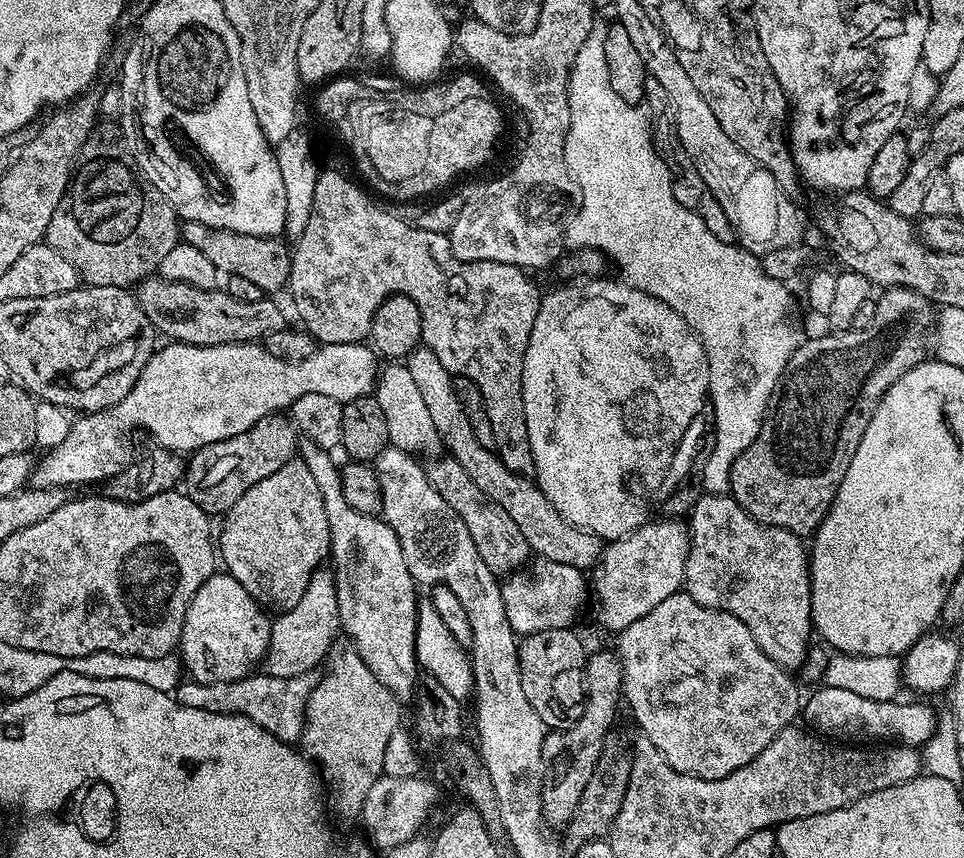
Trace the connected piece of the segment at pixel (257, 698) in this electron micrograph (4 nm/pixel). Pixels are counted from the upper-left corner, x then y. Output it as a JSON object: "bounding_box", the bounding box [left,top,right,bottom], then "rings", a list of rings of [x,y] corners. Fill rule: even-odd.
{"bounding_box":[174,674,313,745],"rings":[[[253,674],[234,682],[213,684],[203,684],[188,678],[177,686],[174,695],[179,704],[194,706],[194,710],[210,710],[218,714],[238,714],[250,718],[282,742],[295,745],[304,733],[304,711],[313,683],[311,675],[274,678],[267,674]]]}

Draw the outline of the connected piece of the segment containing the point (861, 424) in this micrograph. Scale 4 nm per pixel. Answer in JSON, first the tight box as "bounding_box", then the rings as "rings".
{"bounding_box":[730,286,934,538],"rings":[[[888,286],[883,289],[880,297],[875,297],[872,304],[872,317],[870,322],[853,326],[847,330],[832,330],[829,336],[816,336],[813,340],[805,339],[797,348],[795,354],[786,362],[778,382],[774,386],[772,396],[768,399],[768,411],[764,417],[764,424],[758,430],[758,438],[738,454],[734,466],[730,470],[730,494],[739,504],[760,524],[769,524],[775,528],[785,528],[795,532],[801,538],[808,538],[815,533],[820,526],[820,521],[824,519],[832,506],[832,499],[836,497],[838,486],[842,478],[846,478],[846,470],[850,470],[850,458],[854,458],[854,450],[858,450],[858,442],[862,442],[862,434],[866,434],[866,426],[870,426],[870,418],[874,410],[880,404],[880,399],[886,394],[886,390],[902,374],[906,374],[914,366],[918,366],[926,356],[926,337],[934,323],[934,305],[925,296],[916,292],[912,288],[902,288],[899,286]]]}

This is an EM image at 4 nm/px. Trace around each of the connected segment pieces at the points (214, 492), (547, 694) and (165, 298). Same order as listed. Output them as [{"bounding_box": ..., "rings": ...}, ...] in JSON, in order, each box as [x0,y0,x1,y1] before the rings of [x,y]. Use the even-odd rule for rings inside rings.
[{"bounding_box":[182,414,298,514],"rings":[[[284,414],[263,416],[250,430],[191,453],[189,460],[192,461],[188,464],[188,473],[182,476],[182,484],[184,480],[187,496],[203,512],[223,514],[232,509],[234,502],[238,502],[254,482],[262,482],[262,478],[270,478],[274,470],[282,470],[297,452],[298,429],[293,421]]]},{"bounding_box":[519,627,586,730],"rings":[[[571,627],[549,628],[546,632],[535,632],[519,641],[522,690],[548,730],[567,728],[584,709],[586,651],[583,642],[572,631]]]},{"bounding_box":[135,278,285,346],"rings":[[[147,278],[138,284],[135,298],[146,318],[152,323],[161,337],[181,344],[197,344],[198,346],[214,346],[215,344],[246,344],[263,341],[265,335],[285,327],[284,312],[275,304],[275,299],[265,298],[258,302],[238,302],[226,290],[198,290],[189,284],[179,284],[163,278]]]}]

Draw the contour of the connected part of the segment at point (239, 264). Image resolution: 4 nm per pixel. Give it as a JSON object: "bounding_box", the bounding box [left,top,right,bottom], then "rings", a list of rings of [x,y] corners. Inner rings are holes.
{"bounding_box":[182,220,292,294],"rings":[[[189,220],[183,225],[182,240],[183,243],[202,250],[203,256],[209,262],[214,262],[216,269],[225,277],[247,278],[265,294],[283,293],[287,289],[292,253],[283,239],[274,236],[238,234],[234,230],[222,230],[221,228],[208,228],[202,222]]]}

